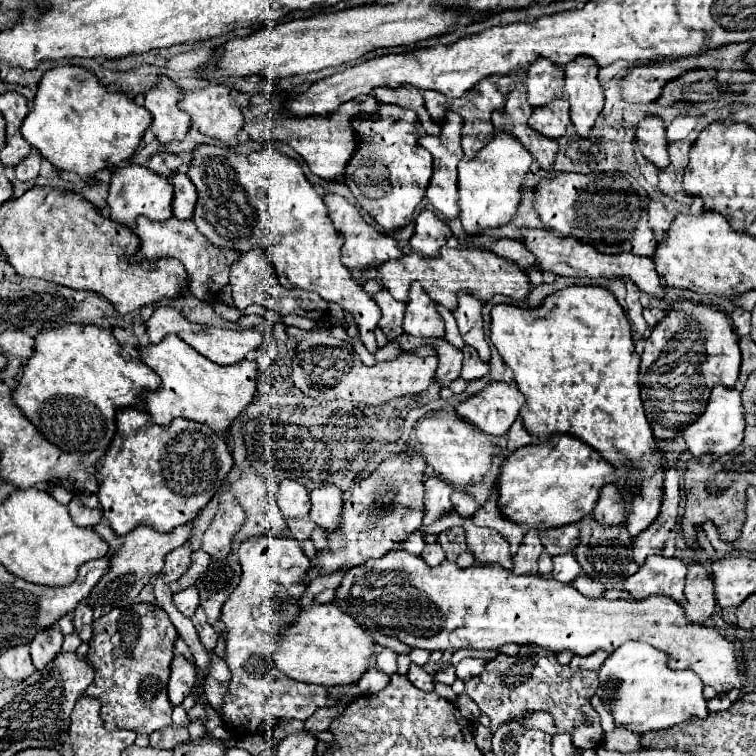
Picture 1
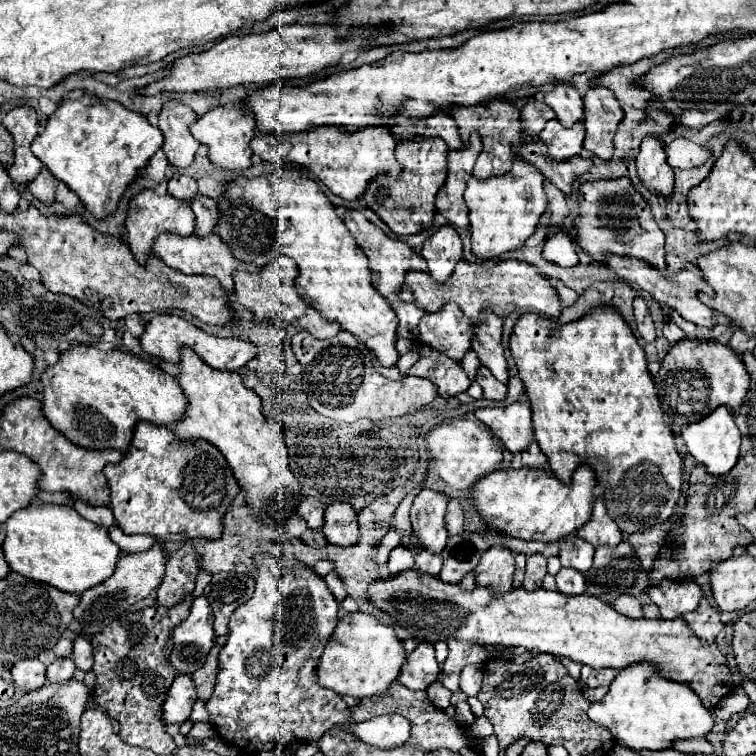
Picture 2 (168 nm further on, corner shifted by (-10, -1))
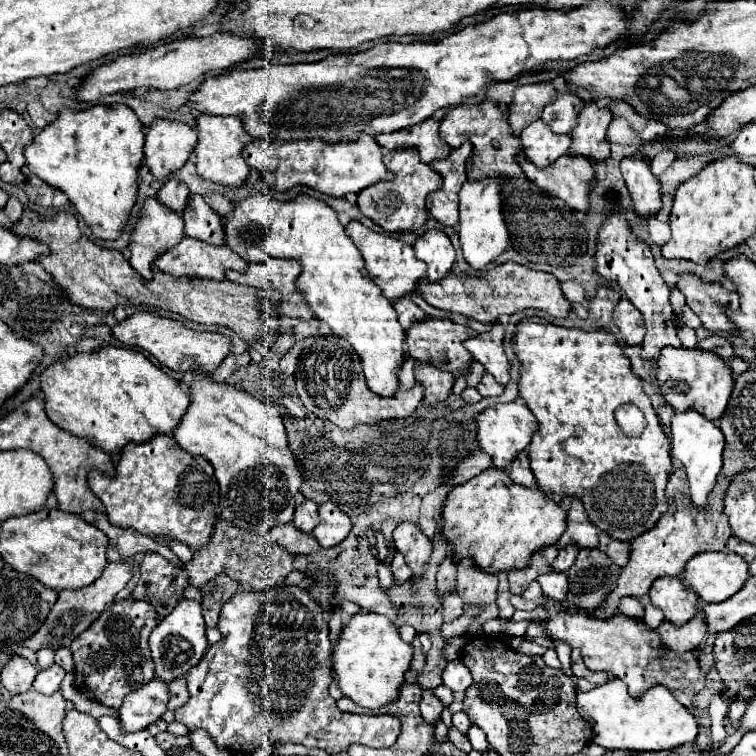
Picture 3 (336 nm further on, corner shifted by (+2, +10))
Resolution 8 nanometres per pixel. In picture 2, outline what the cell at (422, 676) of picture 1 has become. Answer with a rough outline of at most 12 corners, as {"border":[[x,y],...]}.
{"border":[[440,681],[426,689],[432,705],[446,711],[450,693]]}

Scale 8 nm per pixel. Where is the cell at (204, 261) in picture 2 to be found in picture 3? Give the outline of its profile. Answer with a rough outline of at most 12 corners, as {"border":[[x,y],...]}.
{"border":[[184,236],[154,266],[176,278],[224,280],[248,262],[224,246]]}

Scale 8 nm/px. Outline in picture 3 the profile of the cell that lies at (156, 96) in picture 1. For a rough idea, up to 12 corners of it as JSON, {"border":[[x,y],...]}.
{"border":[[168,118],[146,130],[144,164],[164,178],[186,164],[196,130]]}

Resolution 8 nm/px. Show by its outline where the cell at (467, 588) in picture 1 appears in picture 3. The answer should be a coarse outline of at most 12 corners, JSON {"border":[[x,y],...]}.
{"border":[[548,600],[538,624],[586,668],[654,684],[690,708],[706,684],[692,652],[672,652],[642,620],[600,620]]}

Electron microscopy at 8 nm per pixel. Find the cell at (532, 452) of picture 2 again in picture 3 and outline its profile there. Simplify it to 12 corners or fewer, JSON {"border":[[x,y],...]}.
{"border":[[526,450],[510,464],[514,484],[536,486]]}

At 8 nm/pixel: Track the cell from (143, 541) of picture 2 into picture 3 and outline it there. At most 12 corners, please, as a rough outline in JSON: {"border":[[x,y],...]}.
{"border":[[168,542],[168,548],[186,564],[192,550],[180,542]]}

